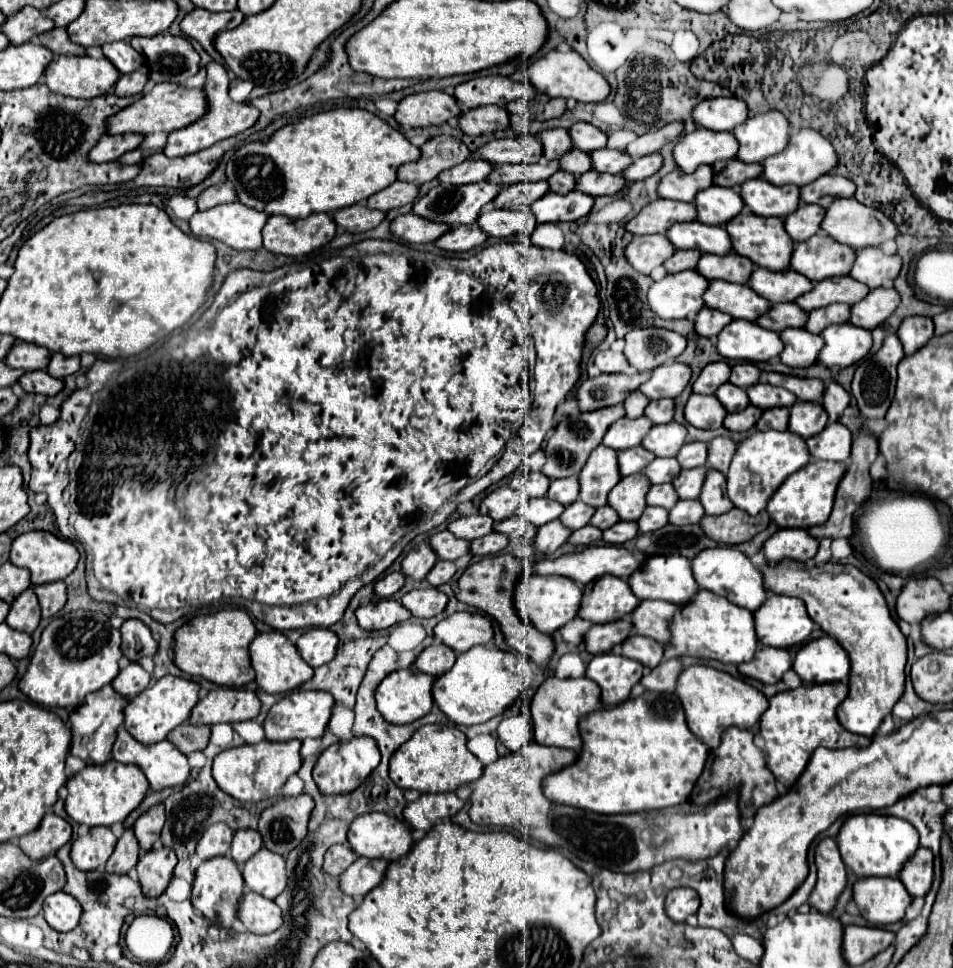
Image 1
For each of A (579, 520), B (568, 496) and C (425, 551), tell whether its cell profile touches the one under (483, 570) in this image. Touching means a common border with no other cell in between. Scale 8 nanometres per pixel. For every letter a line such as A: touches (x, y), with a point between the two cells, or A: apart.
A: apart
B: apart
C: apart

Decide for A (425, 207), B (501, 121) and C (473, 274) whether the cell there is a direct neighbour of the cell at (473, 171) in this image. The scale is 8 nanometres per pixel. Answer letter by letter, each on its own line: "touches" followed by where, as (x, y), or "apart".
A: touches (463, 184)
B: apart
C: apart

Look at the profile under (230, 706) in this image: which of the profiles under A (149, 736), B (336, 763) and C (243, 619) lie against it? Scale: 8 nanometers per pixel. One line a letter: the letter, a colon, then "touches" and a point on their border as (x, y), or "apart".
A: touches (191, 710)
B: apart
C: touches (232, 687)

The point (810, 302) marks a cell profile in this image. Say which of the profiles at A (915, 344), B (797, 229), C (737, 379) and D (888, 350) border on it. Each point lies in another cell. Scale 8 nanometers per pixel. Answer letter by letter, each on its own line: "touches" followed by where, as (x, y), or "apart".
A: apart
B: apart
C: apart
D: apart

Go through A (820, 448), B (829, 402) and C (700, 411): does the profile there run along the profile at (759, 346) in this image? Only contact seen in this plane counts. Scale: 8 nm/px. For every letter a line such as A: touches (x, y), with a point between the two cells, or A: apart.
A: apart
B: apart
C: apart

